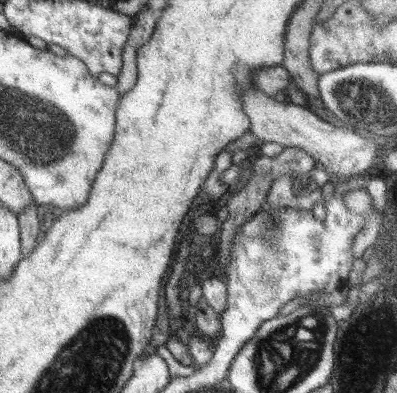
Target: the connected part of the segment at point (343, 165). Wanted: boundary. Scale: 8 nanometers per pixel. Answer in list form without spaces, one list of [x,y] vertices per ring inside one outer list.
[[[250,87],[240,93],[244,113],[250,117],[250,133],[256,137],[256,143],[278,143],[284,149],[302,149],[310,153],[310,157],[316,161],[316,167],[322,167],[332,183],[340,183],[344,179],[366,175],[368,167],[372,165],[372,159],[376,155],[376,139],[370,133],[362,131],[350,131],[344,127],[334,127],[320,117],[316,117],[310,109],[302,105],[294,105],[290,101],[276,101],[274,97],[258,91],[256,87]]]

